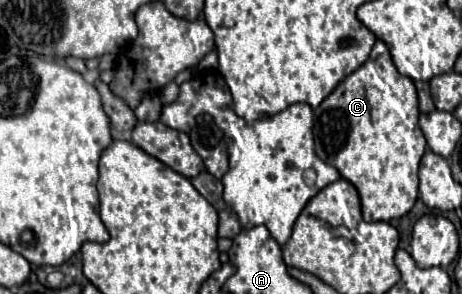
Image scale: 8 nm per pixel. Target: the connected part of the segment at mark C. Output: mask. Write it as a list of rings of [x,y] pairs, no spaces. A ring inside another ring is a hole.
[[[377,41],[373,45],[369,59],[355,73],[345,77],[333,89],[333,93],[327,99],[323,99],[323,103],[315,109],[313,119],[315,151],[325,163],[333,165],[343,179],[353,183],[361,199],[361,211],[365,221],[391,221],[403,217],[415,205],[419,187],[417,169],[427,149],[425,137],[417,129],[417,117],[419,117],[419,103],[415,85],[409,77],[403,77],[395,69],[389,49],[383,41]]]

